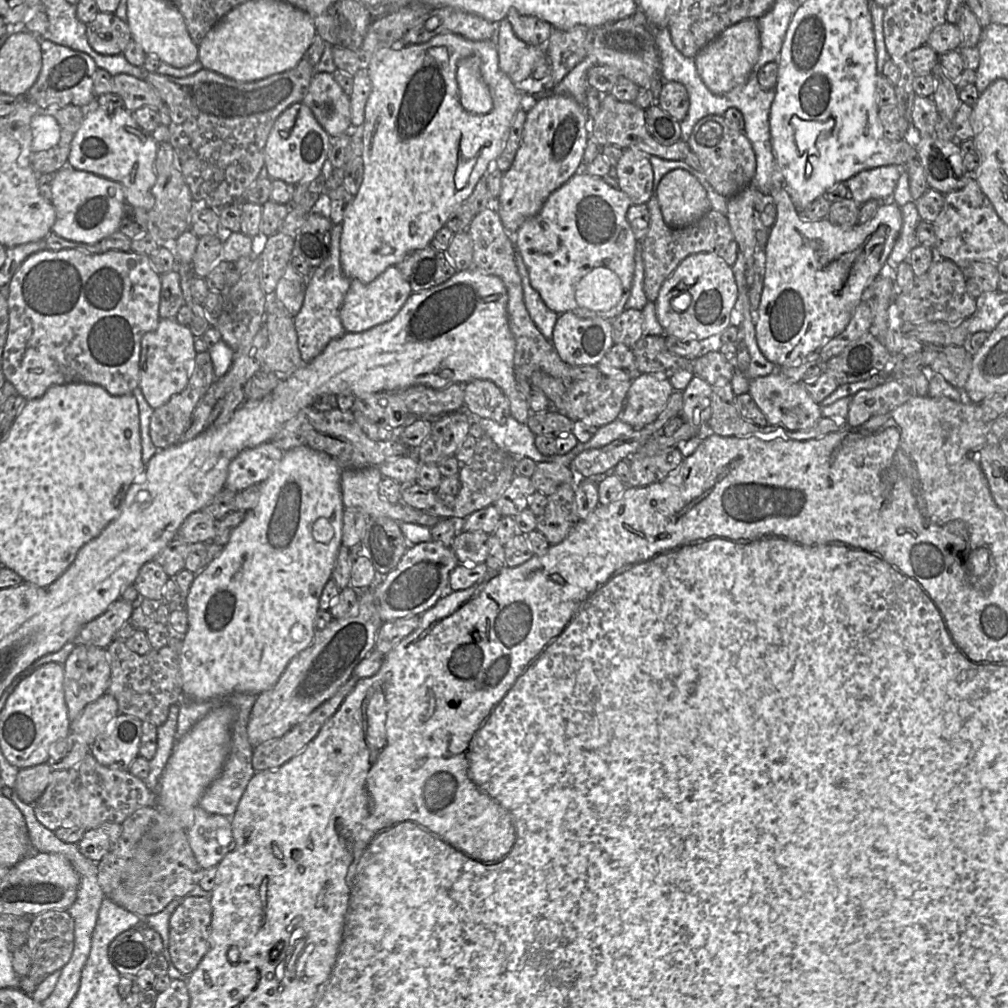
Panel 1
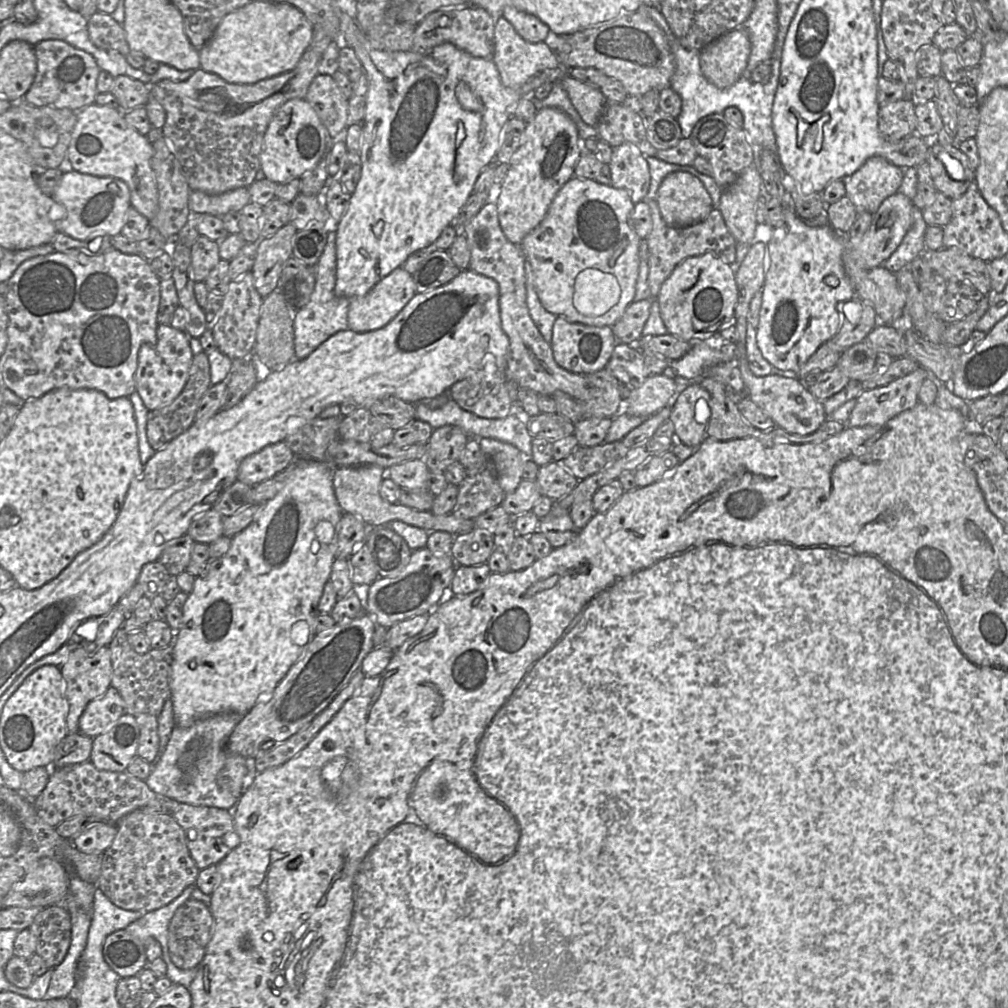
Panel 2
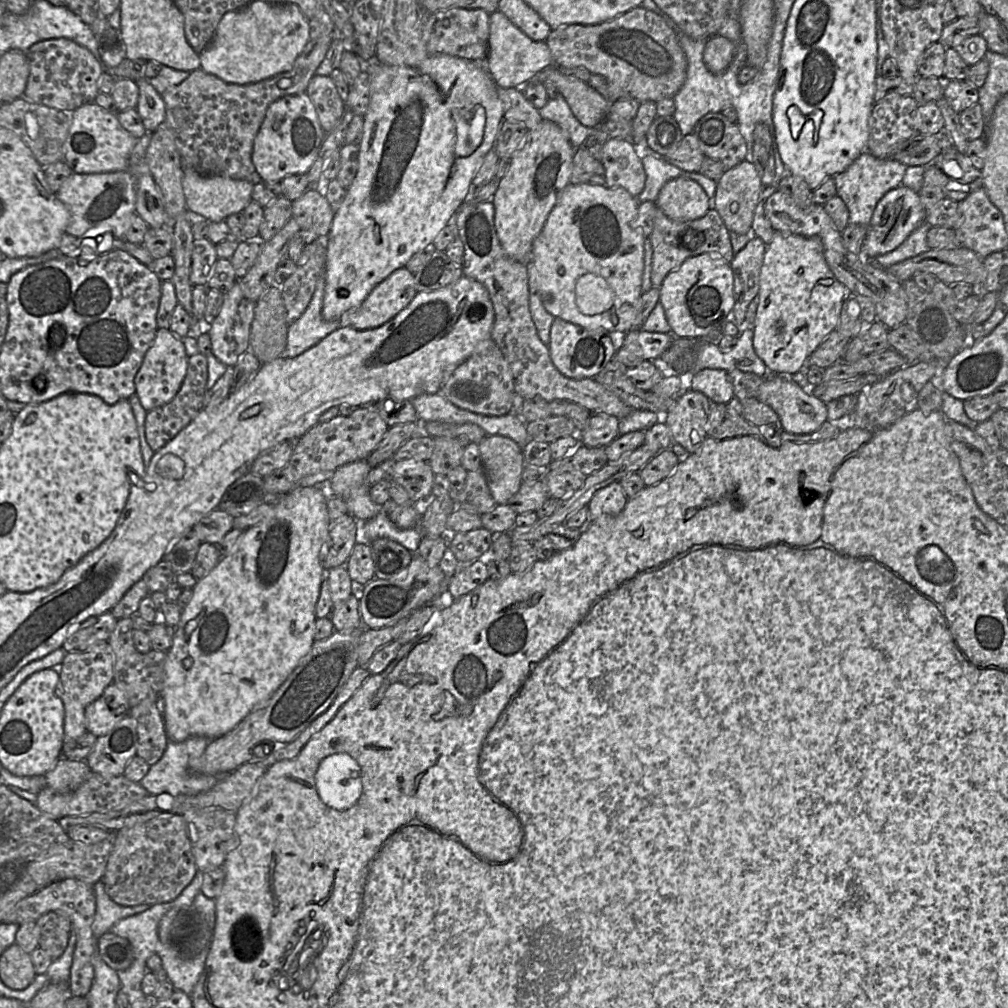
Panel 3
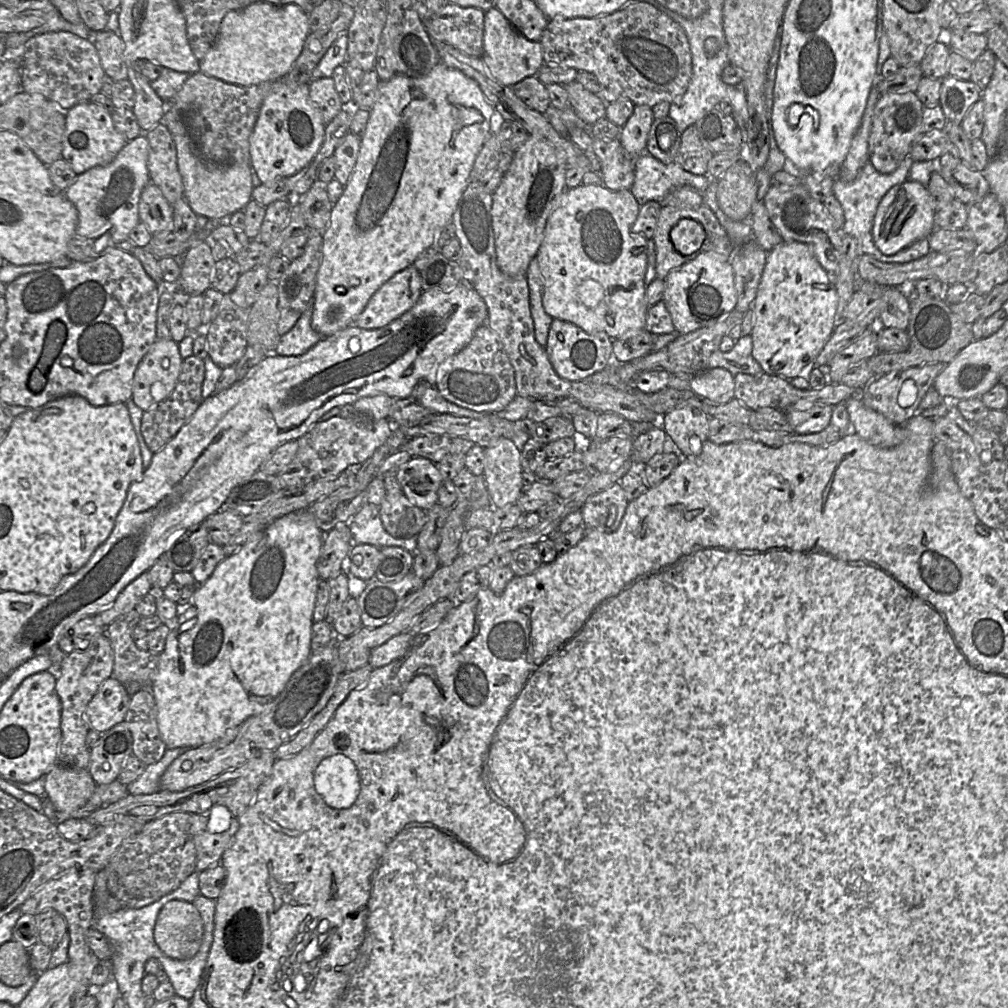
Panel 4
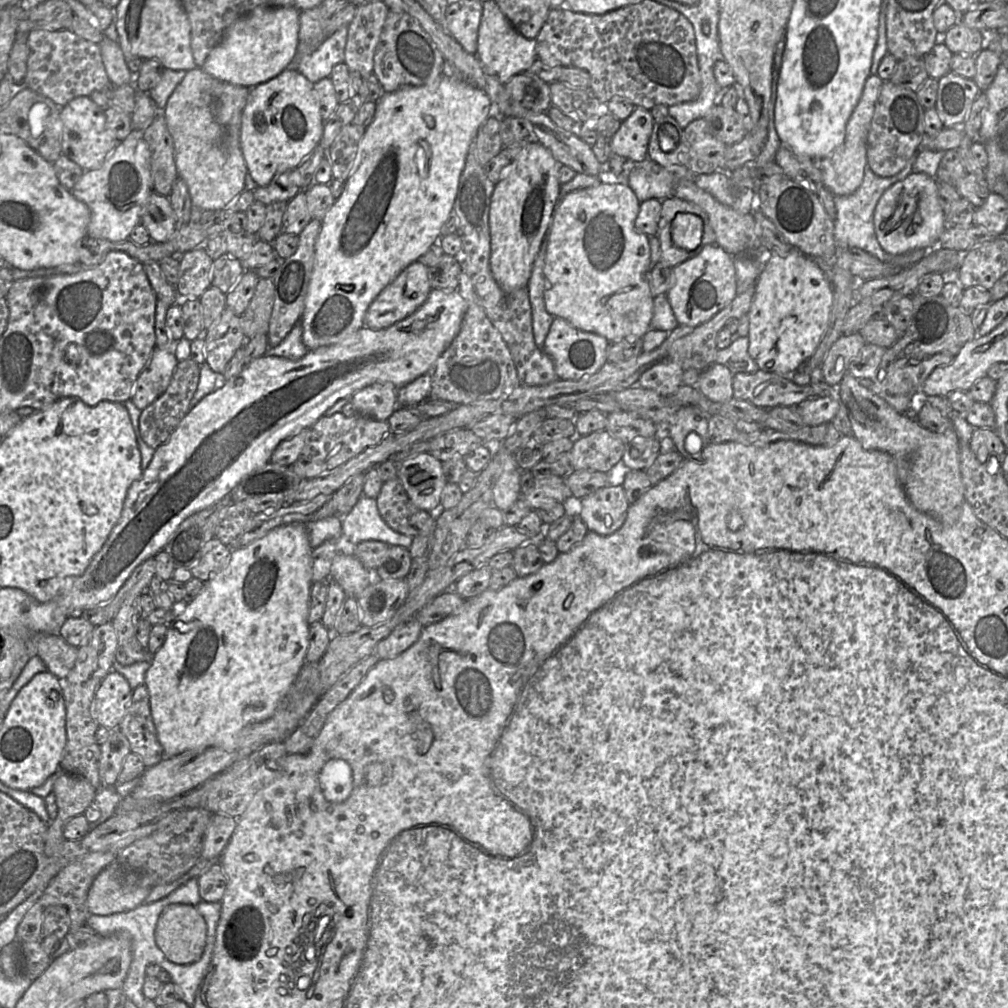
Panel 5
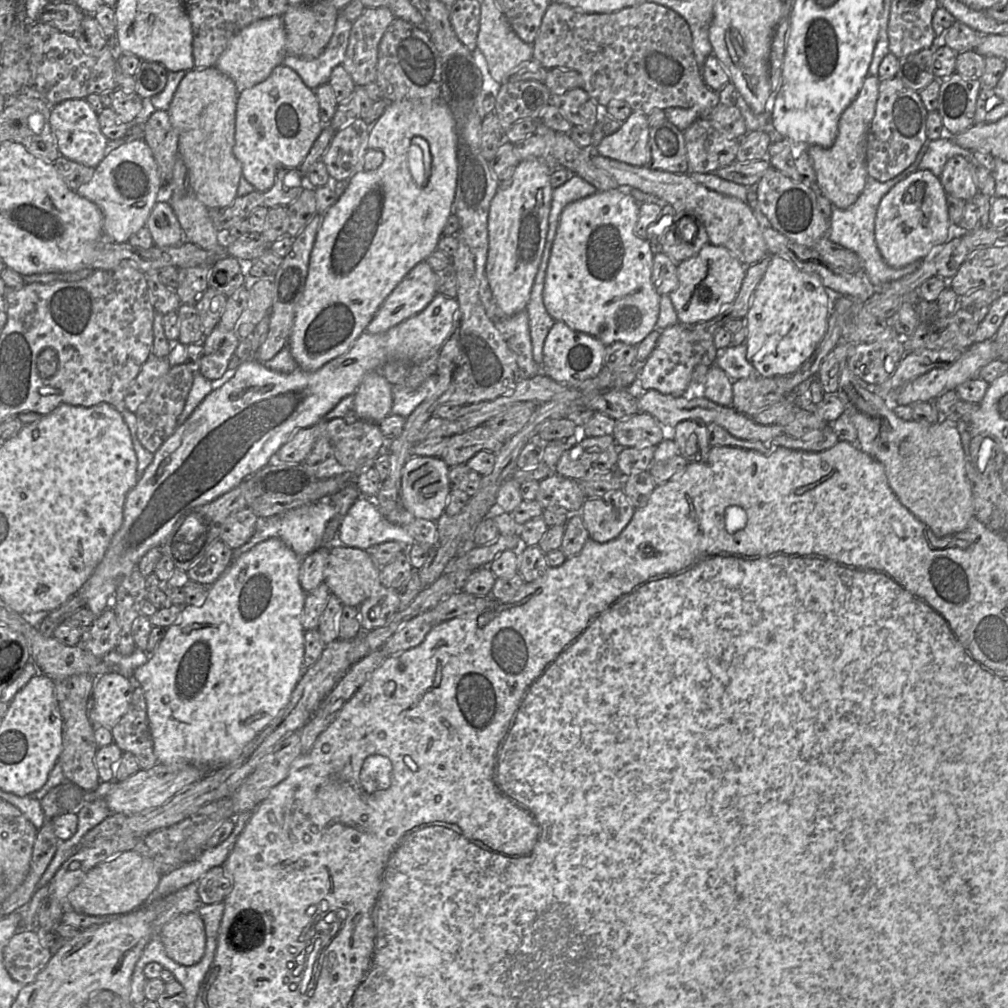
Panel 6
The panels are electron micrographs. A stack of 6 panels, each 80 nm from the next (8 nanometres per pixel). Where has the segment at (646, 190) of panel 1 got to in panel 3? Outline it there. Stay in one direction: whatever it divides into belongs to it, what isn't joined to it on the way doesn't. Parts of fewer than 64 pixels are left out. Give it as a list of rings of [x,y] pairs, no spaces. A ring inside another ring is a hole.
[[[608,139],[602,145],[600,163],[608,188],[624,188],[635,198],[642,192],[646,174],[631,141]]]

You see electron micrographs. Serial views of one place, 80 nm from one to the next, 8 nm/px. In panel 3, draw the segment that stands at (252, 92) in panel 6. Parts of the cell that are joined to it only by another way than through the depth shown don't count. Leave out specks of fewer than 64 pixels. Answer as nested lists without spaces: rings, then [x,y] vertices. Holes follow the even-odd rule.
[[[306,92],[274,101],[254,140],[252,161],[256,171],[268,183],[280,183],[286,176],[307,173],[318,156],[325,135]]]

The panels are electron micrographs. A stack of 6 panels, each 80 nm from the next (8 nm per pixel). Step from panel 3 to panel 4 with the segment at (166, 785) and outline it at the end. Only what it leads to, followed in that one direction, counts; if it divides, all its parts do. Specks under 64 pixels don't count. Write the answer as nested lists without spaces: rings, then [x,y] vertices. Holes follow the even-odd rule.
[[[189,748],[166,749],[163,757],[155,764],[146,766],[143,774],[127,785],[131,795],[154,794],[161,790],[160,779],[170,764]]]

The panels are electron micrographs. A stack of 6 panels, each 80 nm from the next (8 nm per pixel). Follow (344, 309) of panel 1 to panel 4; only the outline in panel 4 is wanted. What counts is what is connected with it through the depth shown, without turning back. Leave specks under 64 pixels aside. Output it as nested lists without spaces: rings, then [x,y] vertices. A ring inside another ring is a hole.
[[[413,265],[408,266],[372,295],[353,325],[363,329],[382,328],[409,311],[422,292],[419,271]]]

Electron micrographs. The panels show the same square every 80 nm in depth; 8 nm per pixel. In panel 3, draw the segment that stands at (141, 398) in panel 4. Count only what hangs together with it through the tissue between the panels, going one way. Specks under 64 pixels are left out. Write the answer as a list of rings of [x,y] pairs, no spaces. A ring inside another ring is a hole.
[[[158,328],[154,343],[146,352],[134,379],[135,393],[146,411],[163,406],[175,397],[185,378],[188,360],[182,338],[173,334],[170,329]]]

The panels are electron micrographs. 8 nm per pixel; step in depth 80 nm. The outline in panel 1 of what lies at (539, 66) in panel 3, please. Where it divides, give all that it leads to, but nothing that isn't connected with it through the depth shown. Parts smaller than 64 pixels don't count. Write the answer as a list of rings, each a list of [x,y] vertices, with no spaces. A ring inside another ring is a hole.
[[[506,18],[497,26],[496,46],[499,68],[513,84],[531,78],[537,63],[547,60],[545,46],[531,46],[520,40]]]

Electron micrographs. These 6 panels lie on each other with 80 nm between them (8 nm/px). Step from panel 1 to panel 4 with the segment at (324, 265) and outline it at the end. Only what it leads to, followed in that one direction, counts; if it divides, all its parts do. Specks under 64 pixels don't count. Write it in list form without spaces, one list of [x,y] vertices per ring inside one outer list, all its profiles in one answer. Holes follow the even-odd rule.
[[[312,303],[298,319],[294,327],[281,336],[274,353],[279,356],[301,356],[314,347],[323,336],[311,326]]]

